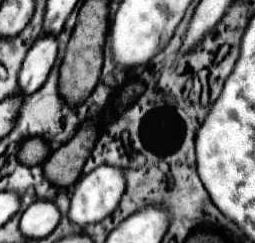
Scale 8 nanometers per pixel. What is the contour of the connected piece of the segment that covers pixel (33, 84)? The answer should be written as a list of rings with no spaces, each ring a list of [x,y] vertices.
[[[39,36],[23,60],[19,72],[19,90],[23,90],[25,96],[39,90],[45,84],[55,60],[57,36]]]

